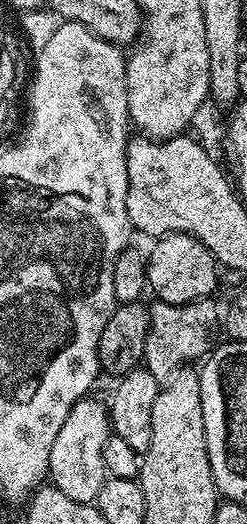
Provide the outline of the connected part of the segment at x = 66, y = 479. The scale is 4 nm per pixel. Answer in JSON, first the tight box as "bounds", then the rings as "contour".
{"bounds":[48,399,112,504],"contour":[[[90,399],[76,401],[64,426],[60,426],[60,434],[56,434],[56,442],[52,442],[48,473],[53,487],[81,504],[94,504],[100,494],[100,486],[108,478],[104,466],[104,444],[112,435],[107,405]]]}

